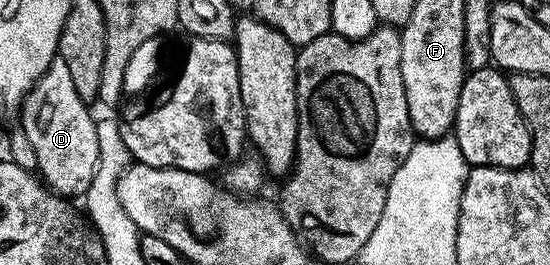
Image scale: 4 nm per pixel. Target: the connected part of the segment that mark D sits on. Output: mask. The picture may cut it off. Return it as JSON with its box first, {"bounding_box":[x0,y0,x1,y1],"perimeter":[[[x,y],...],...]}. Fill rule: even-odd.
{"bounding_box":[20,58,100,198],"perimeter":[[[55,58],[44,70],[44,74],[32,86],[32,90],[22,99],[20,115],[22,124],[20,131],[28,138],[28,146],[36,153],[38,163],[36,172],[47,188],[58,193],[63,198],[85,197],[88,186],[92,186],[92,178],[96,174],[96,162],[100,158],[100,145],[96,143],[96,126],[98,120],[90,113],[91,105],[76,94],[72,87],[72,74],[63,60]]]}

